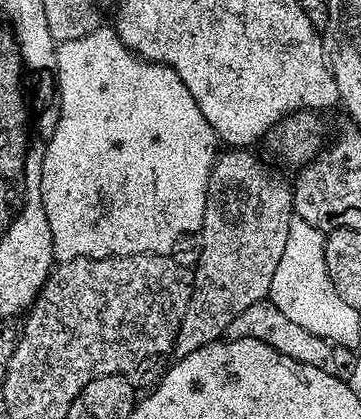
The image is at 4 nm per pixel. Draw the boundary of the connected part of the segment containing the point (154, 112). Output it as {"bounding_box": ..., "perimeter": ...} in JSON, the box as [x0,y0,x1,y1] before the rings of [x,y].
{"bounding_box":[41,27,217,263],"perimeter":[[[100,27],[81,39],[58,42],[55,50],[55,67],[57,70],[57,96],[59,98],[59,118],[53,135],[47,138],[47,150],[43,156],[43,178],[41,179],[41,195],[45,219],[51,228],[51,242],[55,252],[55,261],[62,263],[72,261],[75,257],[128,257],[138,253],[172,252],[171,248],[186,233],[198,234],[203,228],[207,188],[211,168],[217,160],[217,138],[213,127],[205,119],[201,107],[197,107],[197,99],[181,83],[177,71],[167,65],[156,65],[154,61],[145,61],[135,56],[130,49],[121,43],[114,28]]]}

